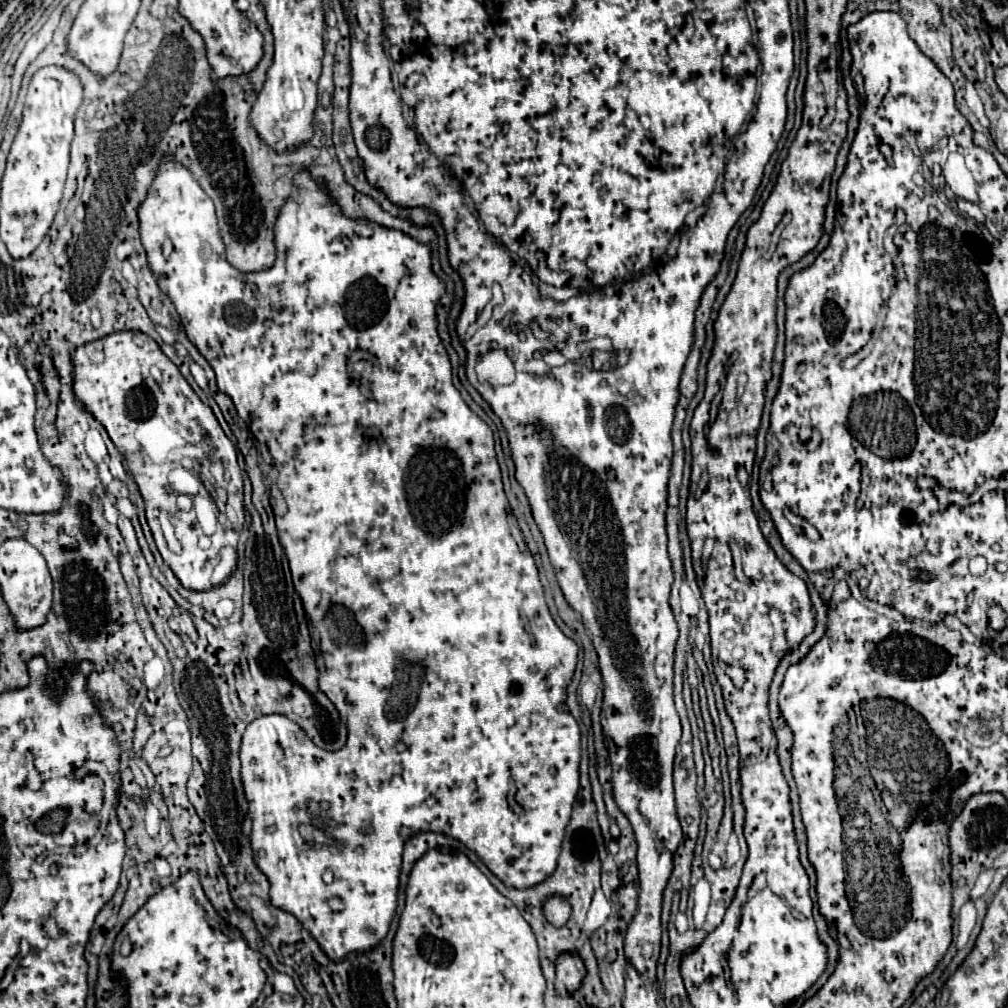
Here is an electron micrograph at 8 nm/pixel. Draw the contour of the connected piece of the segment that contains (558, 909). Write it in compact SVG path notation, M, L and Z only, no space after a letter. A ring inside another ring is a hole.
M552 895L544 901L542 905L542 911L544 911L544 917L548 919L548 922L555 927L561 927L565 925L572 913L572 907L568 903L566 897L562 895Z

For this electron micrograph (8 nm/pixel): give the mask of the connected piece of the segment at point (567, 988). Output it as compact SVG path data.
M562 955L558 957L556 965L556 985L560 993L574 993L584 977L582 959L576 955Z

